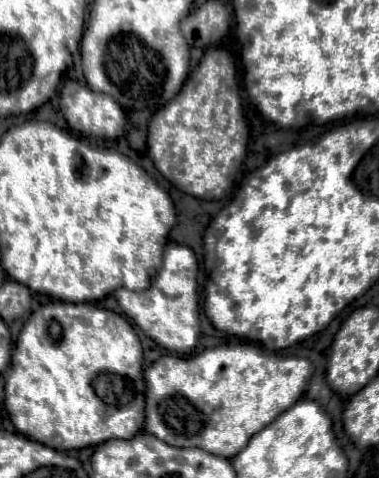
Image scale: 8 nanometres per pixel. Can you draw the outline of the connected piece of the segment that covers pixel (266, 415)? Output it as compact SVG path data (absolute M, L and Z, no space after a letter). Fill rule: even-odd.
M251 342L227 343L190 357L163 356L144 371L147 384L145 432L173 446L199 446L211 454L231 458L245 448L253 434L303 396L311 370L307 358L268 353Z

